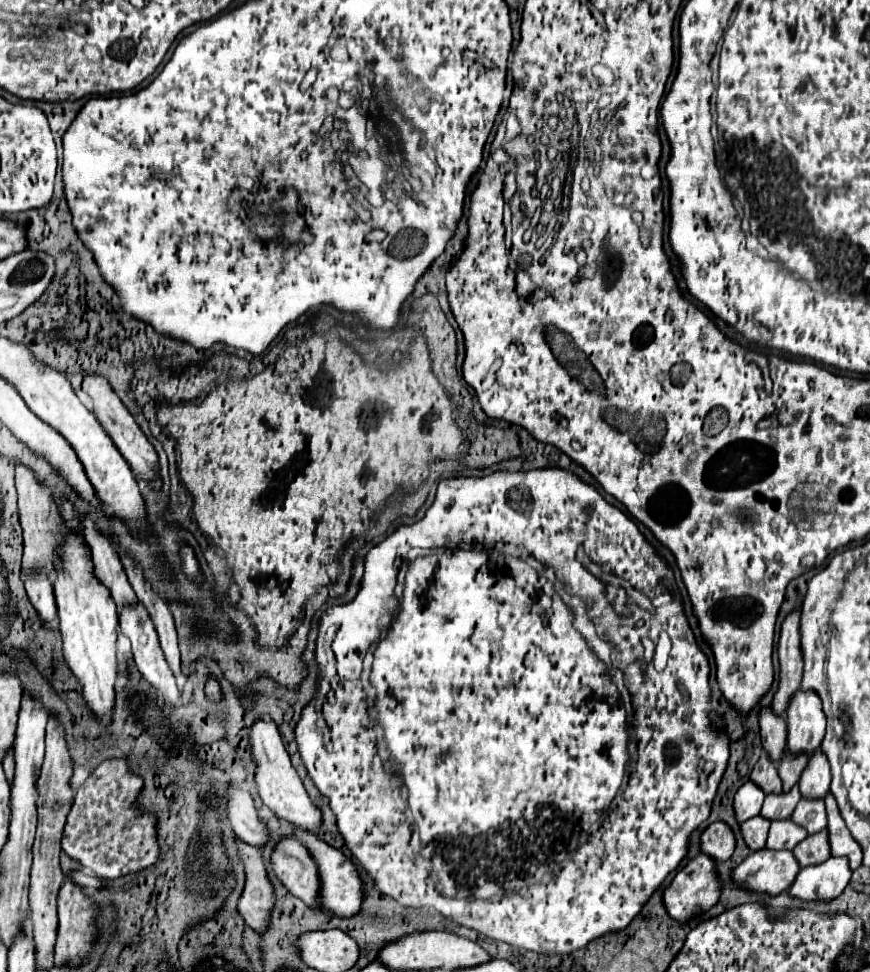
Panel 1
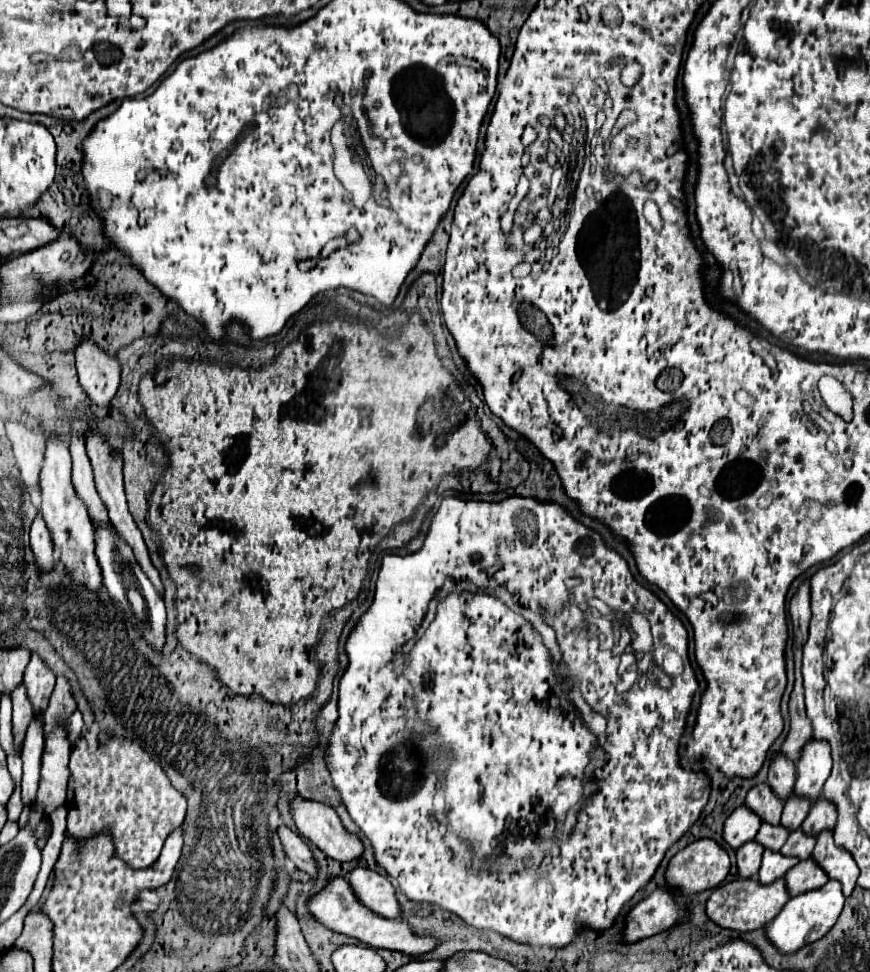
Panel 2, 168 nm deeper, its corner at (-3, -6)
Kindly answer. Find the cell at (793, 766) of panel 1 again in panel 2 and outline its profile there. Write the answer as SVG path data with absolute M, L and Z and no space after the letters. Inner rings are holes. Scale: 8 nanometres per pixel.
M793 795L793 797L787 797L781 823L783 823L785 827L789 827L791 831L797 829L797 827L803 823L803 819L807 817L809 807L811 807L811 805L807 805L807 801L803 801L803 797L795 797L795 795Z

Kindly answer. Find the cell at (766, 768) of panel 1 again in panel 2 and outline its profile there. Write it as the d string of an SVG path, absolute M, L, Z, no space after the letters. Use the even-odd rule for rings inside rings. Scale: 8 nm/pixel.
M759 783L747 793L745 805L751 811L755 811L761 817L761 821L767 821L771 825L777 825L781 819L783 801L779 801L779 797L775 797L775 791L771 791L767 783Z

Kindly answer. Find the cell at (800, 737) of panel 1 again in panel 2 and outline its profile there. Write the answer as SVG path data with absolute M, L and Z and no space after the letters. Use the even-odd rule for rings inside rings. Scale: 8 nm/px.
M811 739L809 745L803 745L803 753L797 765L797 783L795 793L805 795L815 801L821 795L823 783L831 773L831 749L825 739Z

